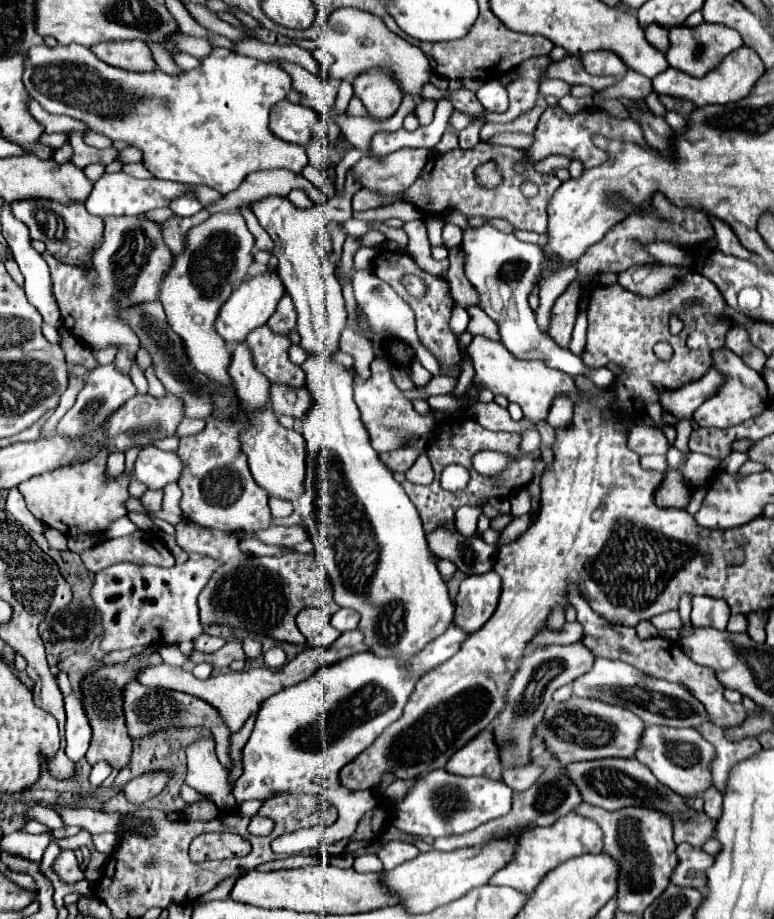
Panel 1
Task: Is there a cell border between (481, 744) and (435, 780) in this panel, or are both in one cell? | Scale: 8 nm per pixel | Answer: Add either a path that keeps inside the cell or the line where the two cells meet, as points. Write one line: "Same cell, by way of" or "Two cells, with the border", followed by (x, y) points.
Two cells, with the border (445, 768), (446, 771), (449, 771), (450, 773), (455, 773), (456, 775), (463, 775), (464, 777), (484, 776), (490, 779), (502, 780)

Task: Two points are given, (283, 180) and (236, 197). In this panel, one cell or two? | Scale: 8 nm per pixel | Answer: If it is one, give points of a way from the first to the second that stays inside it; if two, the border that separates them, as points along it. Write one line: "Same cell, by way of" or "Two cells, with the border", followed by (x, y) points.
Same cell, by way of (260, 189)

